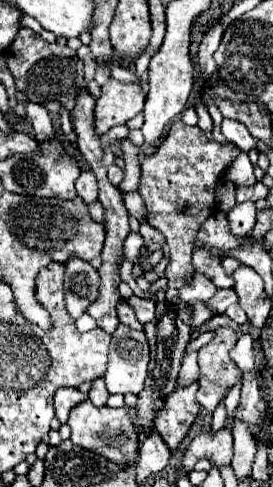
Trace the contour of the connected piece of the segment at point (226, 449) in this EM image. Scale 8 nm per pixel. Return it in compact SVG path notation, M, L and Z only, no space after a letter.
M221 430L217 434L201 432L197 434L183 456L183 468L193 470L197 460L209 460L215 468L229 466L233 458L233 436L231 430Z

